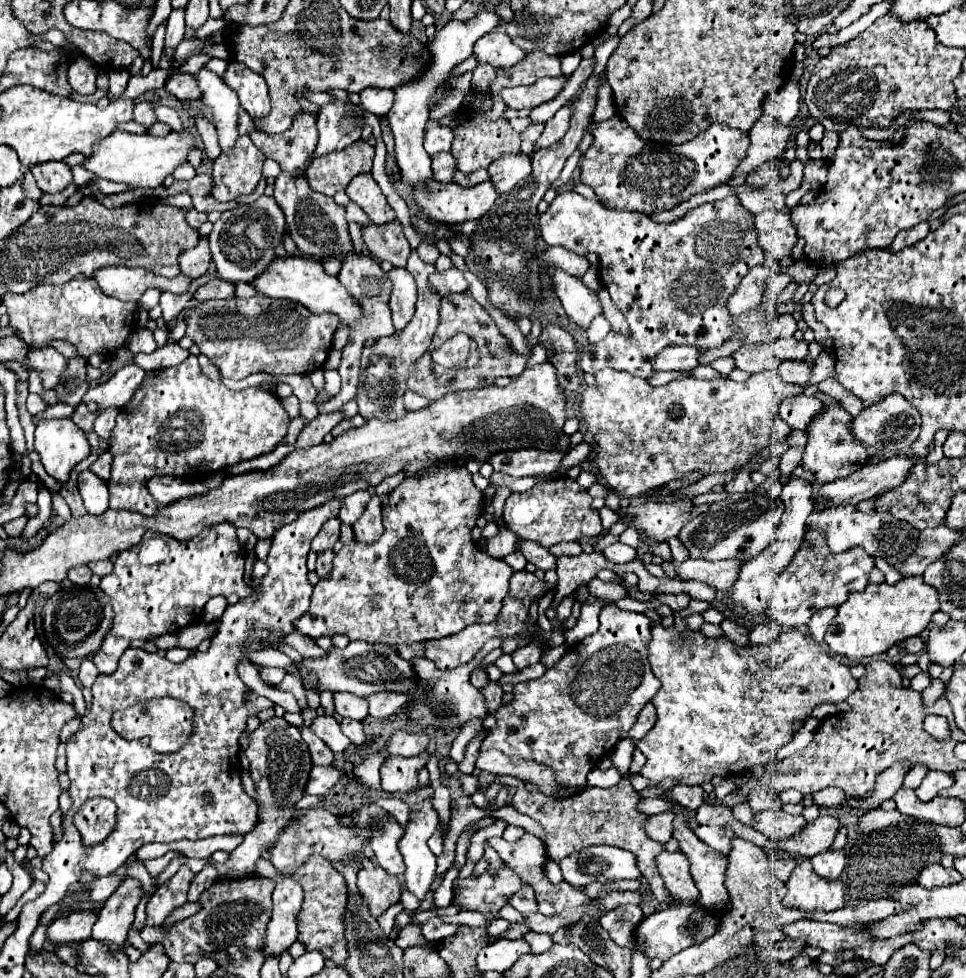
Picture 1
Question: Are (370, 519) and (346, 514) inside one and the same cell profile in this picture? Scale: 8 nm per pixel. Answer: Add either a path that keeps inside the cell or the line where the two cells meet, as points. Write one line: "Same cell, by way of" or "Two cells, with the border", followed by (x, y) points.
Two cells, with the border (352, 526), (364, 512), (366, 501), (369, 501), (369, 498), (374, 494)

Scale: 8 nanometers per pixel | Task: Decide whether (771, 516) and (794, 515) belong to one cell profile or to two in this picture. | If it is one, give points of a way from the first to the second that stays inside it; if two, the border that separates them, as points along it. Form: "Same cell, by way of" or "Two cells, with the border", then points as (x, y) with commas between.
Two cells, with the border (742, 563), (754, 560), (775, 541), (779, 533), (781, 520), (785, 515), (785, 503), (781, 497)

